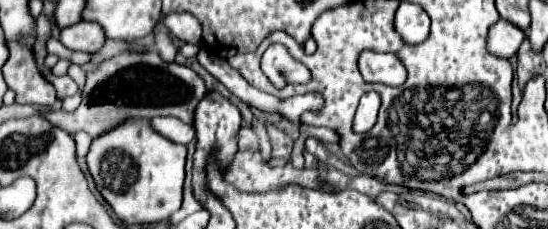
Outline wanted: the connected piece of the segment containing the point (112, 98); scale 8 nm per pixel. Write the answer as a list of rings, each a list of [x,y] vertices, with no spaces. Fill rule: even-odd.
[[[156,51],[148,53],[120,53],[110,61],[100,63],[100,69],[88,73],[86,87],[82,91],[82,105],[74,113],[66,111],[46,111],[44,117],[74,135],[86,131],[90,137],[100,137],[120,125],[122,121],[140,117],[154,119],[160,115],[178,117],[184,123],[192,123],[196,105],[208,95],[204,79],[190,67],[178,63],[164,63]]]

